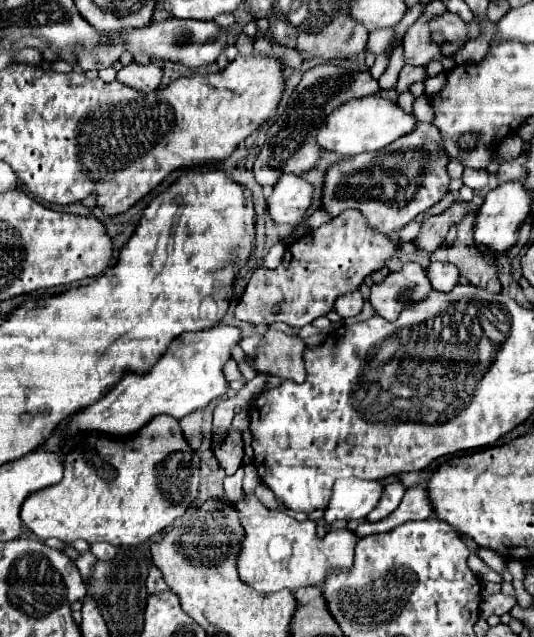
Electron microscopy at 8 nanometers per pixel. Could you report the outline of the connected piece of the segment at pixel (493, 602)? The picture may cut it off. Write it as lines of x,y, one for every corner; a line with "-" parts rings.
496,593
496,595
488,595
482,599
480,603
480,615
484,619
488,619
490,615
504,615
504,613
510,613
512,607
516,605
516,597
508,597
504,593

